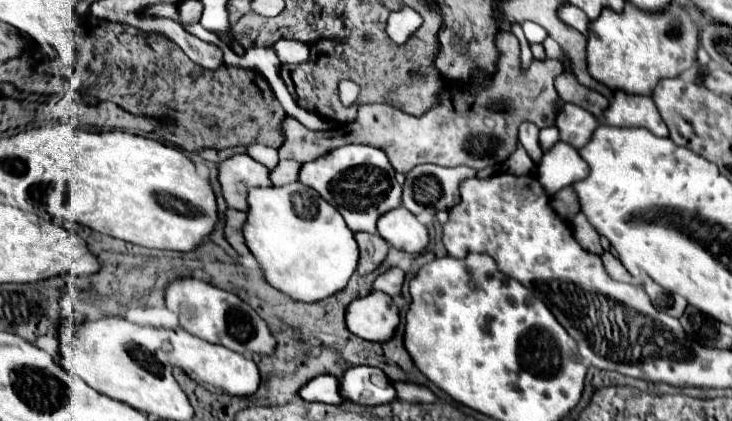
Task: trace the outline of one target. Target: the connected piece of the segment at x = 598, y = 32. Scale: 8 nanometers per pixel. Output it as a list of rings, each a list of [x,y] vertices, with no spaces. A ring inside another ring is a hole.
[[[630,1],[622,13],[604,9],[596,21],[588,23],[588,71],[612,89],[650,95],[660,79],[676,77],[696,65],[698,33],[704,23],[706,19],[690,1],[684,7],[672,1],[666,13],[642,13]]]

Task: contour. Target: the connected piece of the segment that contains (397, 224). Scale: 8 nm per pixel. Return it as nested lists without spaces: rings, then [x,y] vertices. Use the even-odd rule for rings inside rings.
[[[406,207],[392,209],[378,221],[378,233],[396,249],[422,253],[430,245],[428,227],[422,225]]]

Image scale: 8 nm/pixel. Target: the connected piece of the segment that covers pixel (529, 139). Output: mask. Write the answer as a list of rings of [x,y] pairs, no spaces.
[[[524,121],[520,125],[518,139],[524,145],[524,149],[528,149],[528,155],[538,163],[540,157],[542,157],[542,153],[538,153],[538,143],[536,143],[538,141],[538,127],[534,123],[530,123],[530,121]]]

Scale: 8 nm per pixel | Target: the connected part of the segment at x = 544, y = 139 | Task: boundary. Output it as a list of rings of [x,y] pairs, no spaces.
[[[556,125],[540,129],[540,149],[542,151],[548,151],[550,145],[554,145],[556,141],[558,141],[558,129],[556,129]]]

